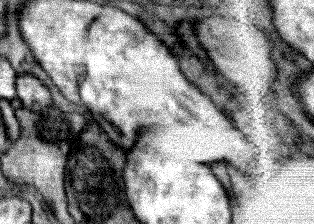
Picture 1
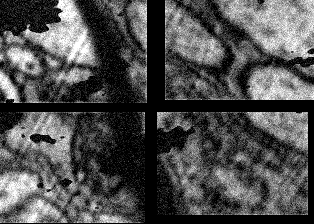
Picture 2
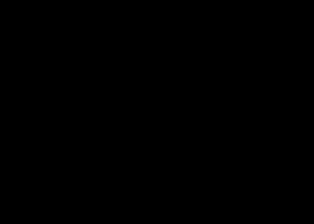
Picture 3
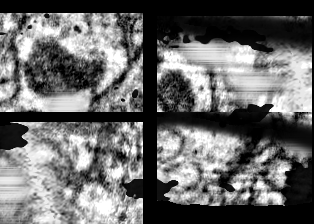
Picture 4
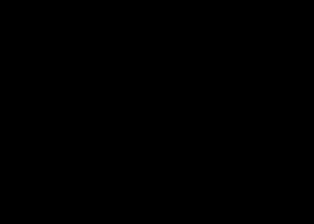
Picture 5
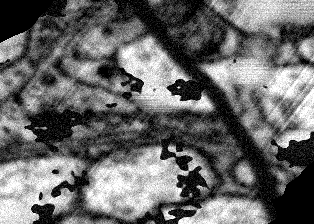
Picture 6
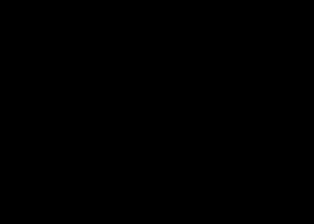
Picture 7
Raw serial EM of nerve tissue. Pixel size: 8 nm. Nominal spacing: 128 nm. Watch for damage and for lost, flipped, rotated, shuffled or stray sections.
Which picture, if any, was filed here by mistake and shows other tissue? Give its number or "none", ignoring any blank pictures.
4

